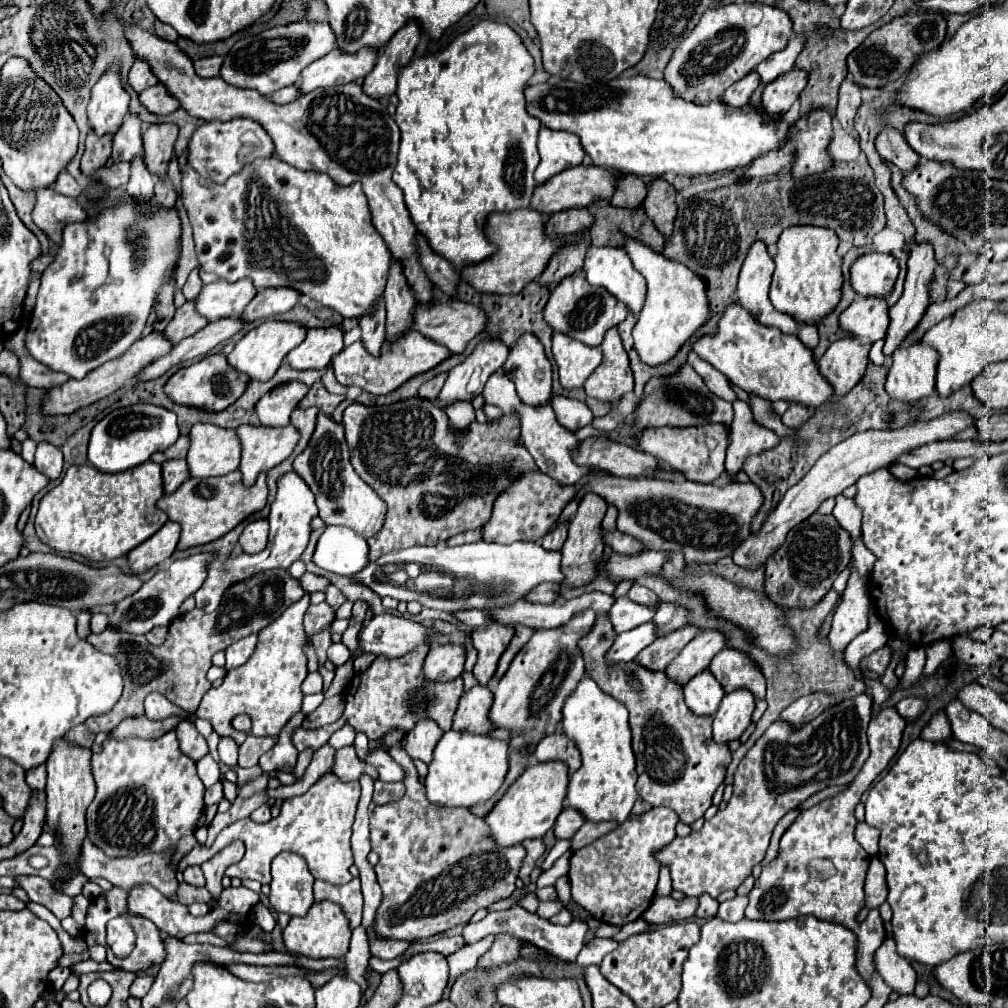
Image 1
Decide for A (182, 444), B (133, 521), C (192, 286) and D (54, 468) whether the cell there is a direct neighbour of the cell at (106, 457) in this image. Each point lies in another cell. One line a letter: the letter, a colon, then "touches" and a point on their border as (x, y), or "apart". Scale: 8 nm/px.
A: touches (165, 448)
B: touches (116, 472)
C: apart
D: apart

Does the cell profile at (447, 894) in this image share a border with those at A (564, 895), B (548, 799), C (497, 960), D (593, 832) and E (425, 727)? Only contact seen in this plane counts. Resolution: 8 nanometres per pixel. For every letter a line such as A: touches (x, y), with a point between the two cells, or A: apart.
A: apart
B: touches (494, 839)
C: apart
D: apart
E: touches (406, 753)

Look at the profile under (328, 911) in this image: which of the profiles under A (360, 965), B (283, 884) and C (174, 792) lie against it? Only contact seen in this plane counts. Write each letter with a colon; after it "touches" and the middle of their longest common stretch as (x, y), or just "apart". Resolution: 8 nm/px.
A: touches (349, 944)
B: touches (305, 914)
C: apart

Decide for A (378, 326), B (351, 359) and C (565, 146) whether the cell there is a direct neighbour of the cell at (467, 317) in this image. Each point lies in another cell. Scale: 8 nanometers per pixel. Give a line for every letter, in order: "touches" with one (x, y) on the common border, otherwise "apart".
A: apart
B: touches (433, 340)
C: apart

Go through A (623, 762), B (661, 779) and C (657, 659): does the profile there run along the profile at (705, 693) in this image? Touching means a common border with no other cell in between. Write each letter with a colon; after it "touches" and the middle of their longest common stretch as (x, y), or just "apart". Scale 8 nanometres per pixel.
A: apart
B: touches (688, 707)
C: apart

